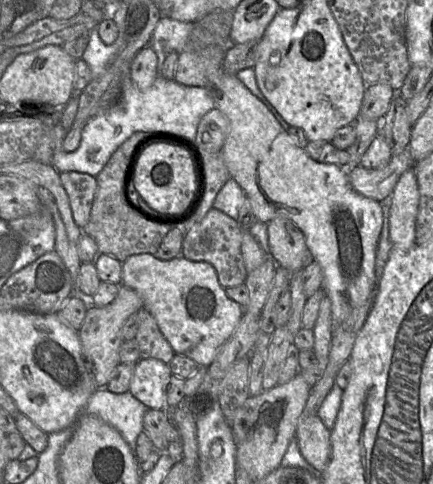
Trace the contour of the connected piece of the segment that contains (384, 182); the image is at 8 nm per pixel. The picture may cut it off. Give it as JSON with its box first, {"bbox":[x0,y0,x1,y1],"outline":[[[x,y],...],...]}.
{"bbox":[347,148,415,201],"outline":[[[407,148],[401,153],[394,155],[390,162],[385,167],[380,169],[366,169],[360,165],[347,167],[348,180],[352,188],[360,195],[376,201],[383,201],[387,197],[392,196],[394,188],[401,175],[414,165],[415,161]]]}

